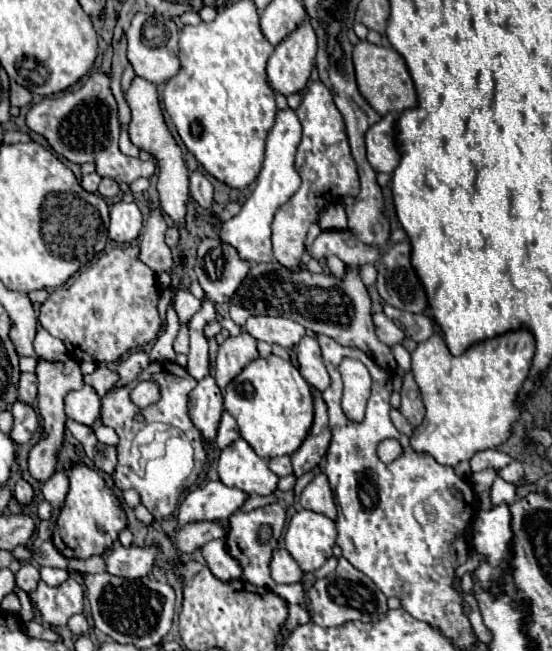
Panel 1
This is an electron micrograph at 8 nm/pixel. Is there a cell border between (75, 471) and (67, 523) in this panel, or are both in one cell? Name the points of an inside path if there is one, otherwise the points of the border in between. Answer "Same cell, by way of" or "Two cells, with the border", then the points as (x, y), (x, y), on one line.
Same cell, by way of (81, 507), (81, 517)

